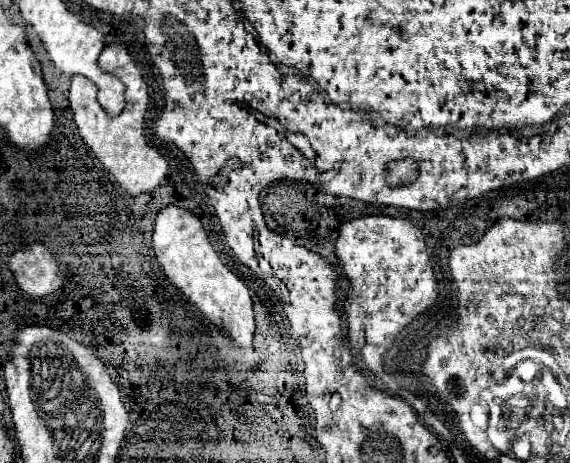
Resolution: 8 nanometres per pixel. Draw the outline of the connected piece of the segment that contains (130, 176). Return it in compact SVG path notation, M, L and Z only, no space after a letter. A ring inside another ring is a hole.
M120 42L108 44L100 58L98 66L122 80L126 86L126 108L122 110L120 116L108 118L102 106L98 104L97 89L94 82L82 76L73 76L69 88L68 99L73 112L74 120L78 120L78 130L82 128L82 140L90 146L95 157L104 164L108 172L114 174L116 182L126 190L130 196L138 196L144 192L152 192L164 178L166 178L166 160L164 156L148 142L144 134L144 114L148 108L148 88L142 80L140 70L136 68L134 60L130 58L128 50ZM76 80L76 89L75 89Z

